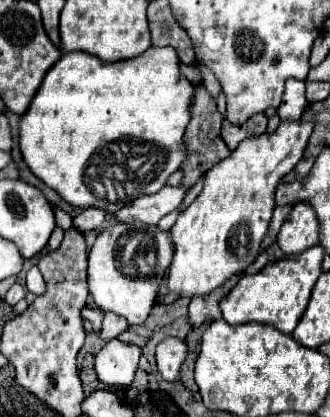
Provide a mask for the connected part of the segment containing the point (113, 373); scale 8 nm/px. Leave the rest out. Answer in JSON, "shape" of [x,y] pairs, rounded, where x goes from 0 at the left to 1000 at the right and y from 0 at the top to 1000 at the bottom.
{"shape":[[[345,813],[285,851],[285,885],[297,909],[321,923],[394,923],[418,885],[418,861],[424,837],[412,827]]]}

